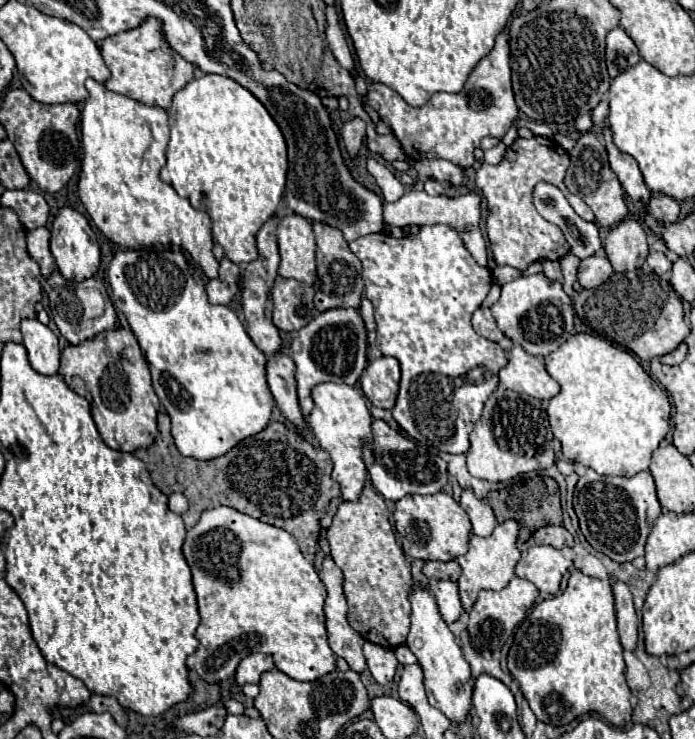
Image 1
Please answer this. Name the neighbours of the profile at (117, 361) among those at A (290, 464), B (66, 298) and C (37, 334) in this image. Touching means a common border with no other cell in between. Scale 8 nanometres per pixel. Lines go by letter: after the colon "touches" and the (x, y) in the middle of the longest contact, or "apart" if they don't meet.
A: touches (158, 432)
B: touches (93, 336)
C: touches (59, 362)

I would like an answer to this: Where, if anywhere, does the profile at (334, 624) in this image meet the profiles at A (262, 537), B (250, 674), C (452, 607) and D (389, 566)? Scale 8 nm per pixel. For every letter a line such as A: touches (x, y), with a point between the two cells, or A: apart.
A: touches (325, 615)
B: apart
C: apart
D: touches (346, 599)

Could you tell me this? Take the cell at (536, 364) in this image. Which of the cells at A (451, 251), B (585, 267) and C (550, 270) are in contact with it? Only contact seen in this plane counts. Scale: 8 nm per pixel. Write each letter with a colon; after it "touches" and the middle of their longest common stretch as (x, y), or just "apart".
A: touches (502, 367)
B: apart
C: apart

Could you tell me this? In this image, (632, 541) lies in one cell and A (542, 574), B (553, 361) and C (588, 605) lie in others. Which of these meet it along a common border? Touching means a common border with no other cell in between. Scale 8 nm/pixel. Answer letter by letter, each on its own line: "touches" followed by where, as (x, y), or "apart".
A: apart
B: touches (614, 475)
C: apart

